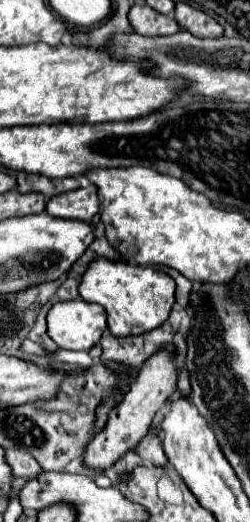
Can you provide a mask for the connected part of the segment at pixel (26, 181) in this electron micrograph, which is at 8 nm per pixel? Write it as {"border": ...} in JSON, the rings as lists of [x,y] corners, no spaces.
{"border":[[[17,172],[17,184],[19,184],[17,186],[19,192],[41,192],[45,194],[45,198],[51,198],[81,186],[77,178],[49,178],[43,174],[29,174],[29,172]]]}

